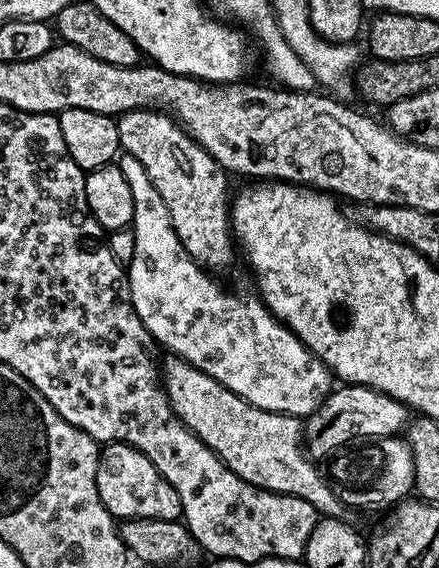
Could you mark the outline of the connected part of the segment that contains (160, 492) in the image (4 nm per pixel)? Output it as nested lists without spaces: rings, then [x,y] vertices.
[[[109,442],[100,449],[95,483],[101,504],[105,504],[116,520],[152,518],[174,522],[182,515],[181,496],[177,496],[177,488],[173,488],[173,484],[157,472],[143,453],[125,442]]]

